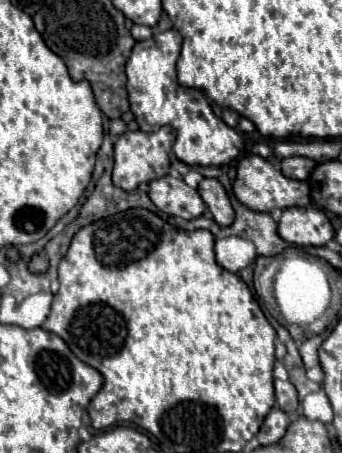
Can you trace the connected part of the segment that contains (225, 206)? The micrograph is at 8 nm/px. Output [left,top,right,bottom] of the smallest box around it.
[198,179,234,227]

